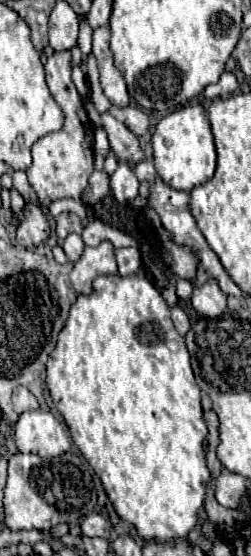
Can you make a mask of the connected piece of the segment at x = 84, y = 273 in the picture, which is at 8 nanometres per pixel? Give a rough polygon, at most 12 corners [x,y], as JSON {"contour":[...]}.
{"contour":[[86,247],[70,273],[76,295],[100,275],[118,275],[114,247]]}

